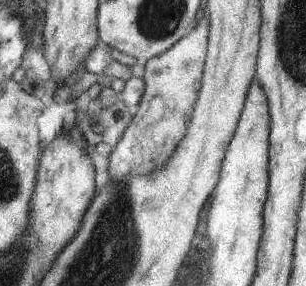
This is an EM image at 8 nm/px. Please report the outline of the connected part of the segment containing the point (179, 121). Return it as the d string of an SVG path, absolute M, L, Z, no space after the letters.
M202 19L190 33L180 37L167 51L149 58L145 63L145 89L138 103L138 110L133 114L128 127L124 129L120 141L112 148L108 155L106 175L114 181L130 179L134 175L148 175L160 169L174 147L184 137L190 121L190 113L194 109L196 97L200 90L200 79L203 73L208 42L208 19Z

